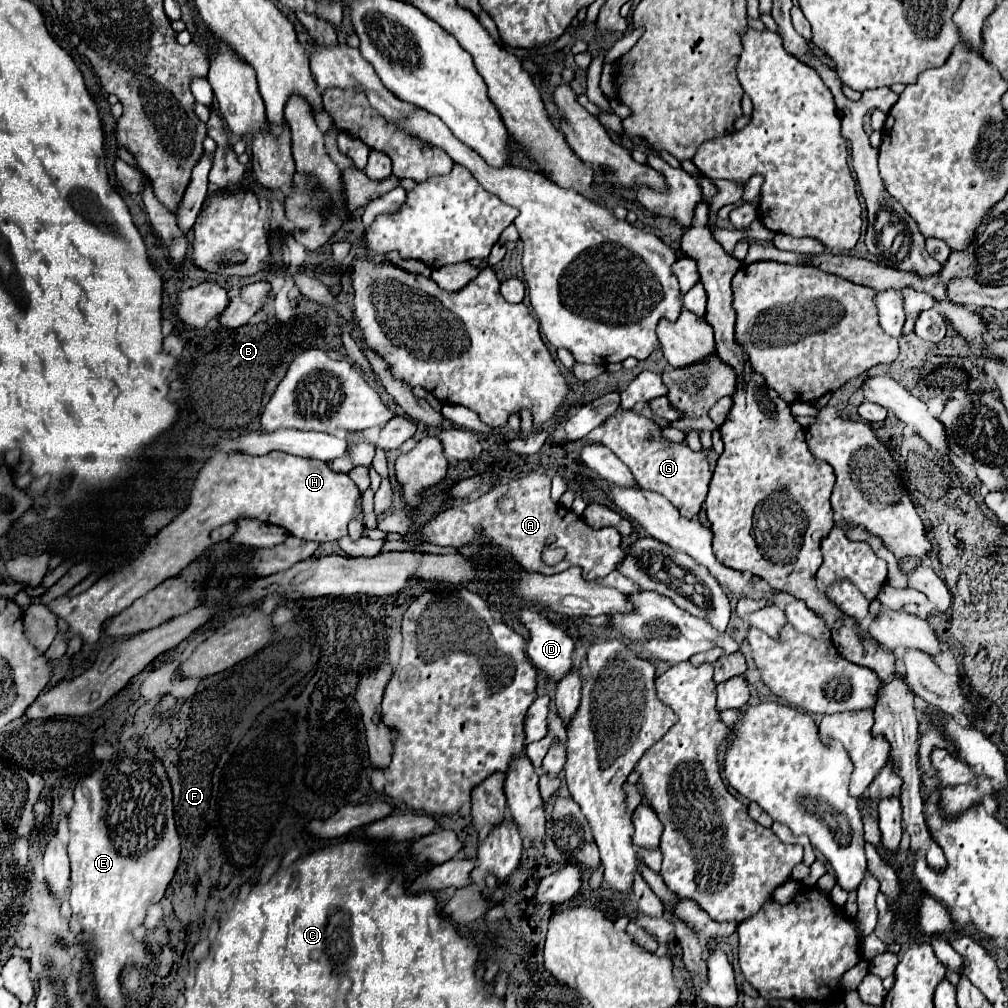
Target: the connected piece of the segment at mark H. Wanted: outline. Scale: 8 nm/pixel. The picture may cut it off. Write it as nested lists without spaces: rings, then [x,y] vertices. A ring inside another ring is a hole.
[[[218,452],[208,458],[198,472],[186,510],[160,530],[138,560],[120,572],[100,578],[86,592],[74,598],[60,596],[46,606],[50,606],[68,624],[68,630],[60,634],[64,642],[80,636],[82,642],[94,644],[100,638],[100,628],[108,618],[120,614],[136,598],[144,596],[166,578],[176,576],[196,556],[208,550],[214,544],[210,539],[210,532],[214,528],[246,516],[284,526],[290,534],[304,540],[330,542],[348,536],[346,528],[350,520],[364,520],[358,502],[358,486],[346,474],[334,472],[328,462],[292,456],[286,452],[268,452],[266,456],[250,456],[242,452],[232,452],[226,456]]]

